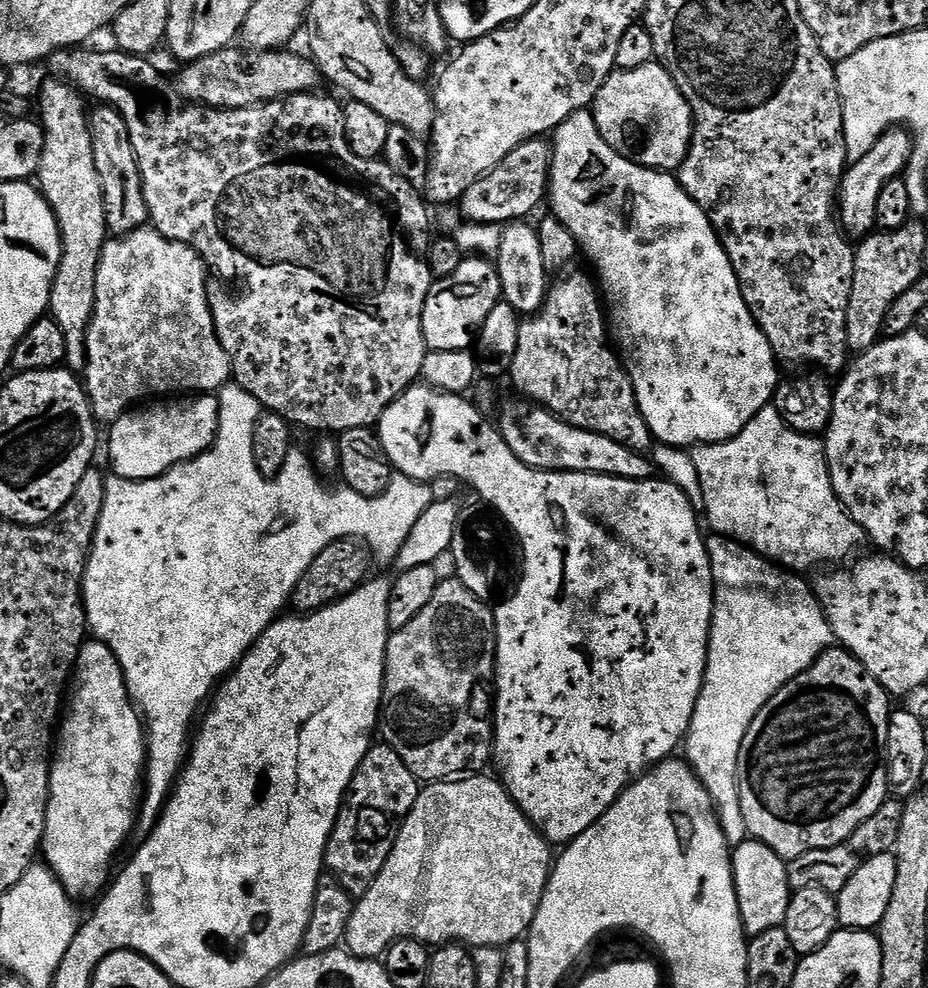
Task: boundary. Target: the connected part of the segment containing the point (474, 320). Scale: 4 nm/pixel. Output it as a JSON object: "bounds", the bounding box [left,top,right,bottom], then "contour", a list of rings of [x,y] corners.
{"bounds":[422,254,502,350],"contour":[[[475,254],[469,255],[450,274],[450,278],[442,278],[433,283],[430,294],[426,298],[426,306],[422,310],[422,334],[429,350],[469,350],[475,345],[482,322],[486,322],[486,317],[490,315],[490,310],[501,303],[502,293],[500,290],[500,275],[495,263],[491,259],[481,258]]]}

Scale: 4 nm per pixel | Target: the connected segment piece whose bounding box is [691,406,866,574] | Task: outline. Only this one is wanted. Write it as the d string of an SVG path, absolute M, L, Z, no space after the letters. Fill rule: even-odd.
M775 406L762 409L733 440L727 440L725 444L701 444L693 447L691 454L694 466L698 470L698 478L695 483L700 487L701 494L704 495L708 524L716 531L713 533L717 537L737 540L739 544L745 544L747 548L754 549L759 556L764 556L772 563L780 565L781 568L797 574L808 574L811 568L816 568L819 564L832 564L835 560L844 560L860 543L865 543L864 531L852 521L852 517L848 515L844 505L836 496L832 479L828 473L828 458L824 454L823 443L815 436L804 436L800 432L795 432L790 425L785 424Z

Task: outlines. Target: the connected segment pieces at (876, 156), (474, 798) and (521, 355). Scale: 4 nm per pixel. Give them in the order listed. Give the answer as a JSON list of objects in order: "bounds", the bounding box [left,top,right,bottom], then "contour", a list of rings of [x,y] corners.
[{"bounds":[838,127,912,238],"contour":[[[903,127],[894,128],[881,136],[874,150],[866,154],[866,158],[855,161],[845,171],[838,193],[838,219],[849,237],[863,238],[872,235],[876,228],[878,194],[882,194],[882,186],[886,186],[886,182],[897,179],[903,173],[911,157],[912,133]]]},{"bounds":[344,774,554,960],"contour":[[[468,774],[463,778],[453,778],[443,782],[432,782],[421,787],[418,798],[410,810],[408,817],[400,826],[396,835],[394,850],[390,850],[390,858],[386,858],[386,866],[382,866],[382,874],[366,890],[364,896],[355,901],[350,926],[344,935],[347,951],[362,960],[374,960],[383,957],[395,940],[420,940],[429,946],[443,946],[453,942],[477,948],[498,948],[512,944],[521,939],[531,928],[538,906],[542,902],[542,894],[548,885],[548,877],[554,867],[554,848],[544,839],[544,835],[532,825],[522,814],[522,810],[510,798],[499,779],[488,777],[488,774]]]},{"bounds":[510,271,654,453],"contour":[[[569,271],[567,274],[564,274],[569,274],[569,276],[562,277],[561,280],[557,282],[557,284],[555,281],[555,283],[553,283],[551,287],[549,287],[548,299],[544,301],[544,304],[540,308],[540,311],[537,312],[534,316],[527,317],[527,319],[525,319],[523,323],[521,323],[520,333],[518,334],[518,354],[514,354],[514,362],[512,363],[510,381],[512,380],[513,386],[516,387],[518,391],[520,391],[517,393],[519,393],[521,397],[527,398],[529,401],[535,402],[537,405],[539,405],[539,407],[547,408],[549,412],[552,412],[554,415],[560,417],[560,419],[565,420],[567,424],[573,424],[575,428],[581,428],[582,430],[590,430],[591,432],[597,432],[598,434],[602,434],[606,438],[614,438],[614,442],[618,442],[619,444],[625,444],[630,450],[634,450],[635,452],[647,453],[649,449],[653,447],[654,437],[652,435],[652,431],[650,431],[650,429],[648,428],[646,418],[642,418],[642,410],[640,409],[640,407],[638,406],[638,402],[636,401],[636,395],[634,394],[634,386],[632,385],[632,379],[628,377],[628,370],[624,367],[621,357],[618,355],[617,349],[613,347],[613,345],[610,343],[610,328],[609,325],[606,323],[606,308],[605,305],[602,303],[601,297],[598,295],[597,281],[593,279],[591,275],[589,275],[590,277],[588,277],[583,276],[583,274],[580,272],[571,272],[572,271]]]}]

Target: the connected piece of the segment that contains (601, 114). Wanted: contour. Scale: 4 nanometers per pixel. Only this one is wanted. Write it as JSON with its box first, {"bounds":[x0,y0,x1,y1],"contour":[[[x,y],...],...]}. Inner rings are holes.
{"bounds":[590,62,692,173],"contour":[[[659,62],[638,66],[638,70],[612,71],[593,98],[590,111],[602,138],[630,162],[671,173],[684,165],[692,144],[692,111]]]}

